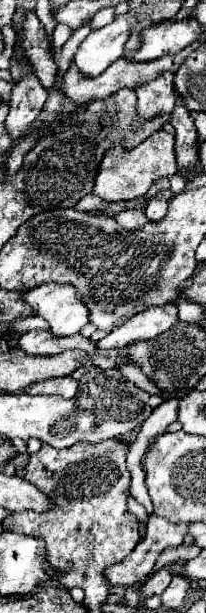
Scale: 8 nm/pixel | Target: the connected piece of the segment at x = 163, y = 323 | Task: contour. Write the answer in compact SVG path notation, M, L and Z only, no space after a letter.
M165 304L159 308L147 308L141 314L135 314L125 324L117 326L111 334L97 342L99 348L125 348L131 342L151 340L177 322L177 306Z

